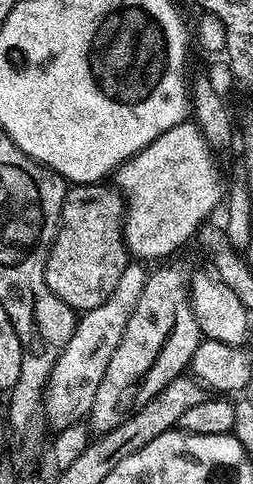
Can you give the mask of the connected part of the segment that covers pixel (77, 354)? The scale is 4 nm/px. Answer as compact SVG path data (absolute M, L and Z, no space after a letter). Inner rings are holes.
M137 261L127 263L107 301L78 318L76 329L62 347L43 392L43 415L49 418L53 429L80 423L88 416L91 401L95 401L95 393L99 389L99 381L103 381L103 373L107 373L107 365L111 365L111 357L115 357L115 349L119 349L119 341L123 341L123 329L127 329L127 321L131 321L135 301L139 293L143 293L147 271L140 266L144 267Z

